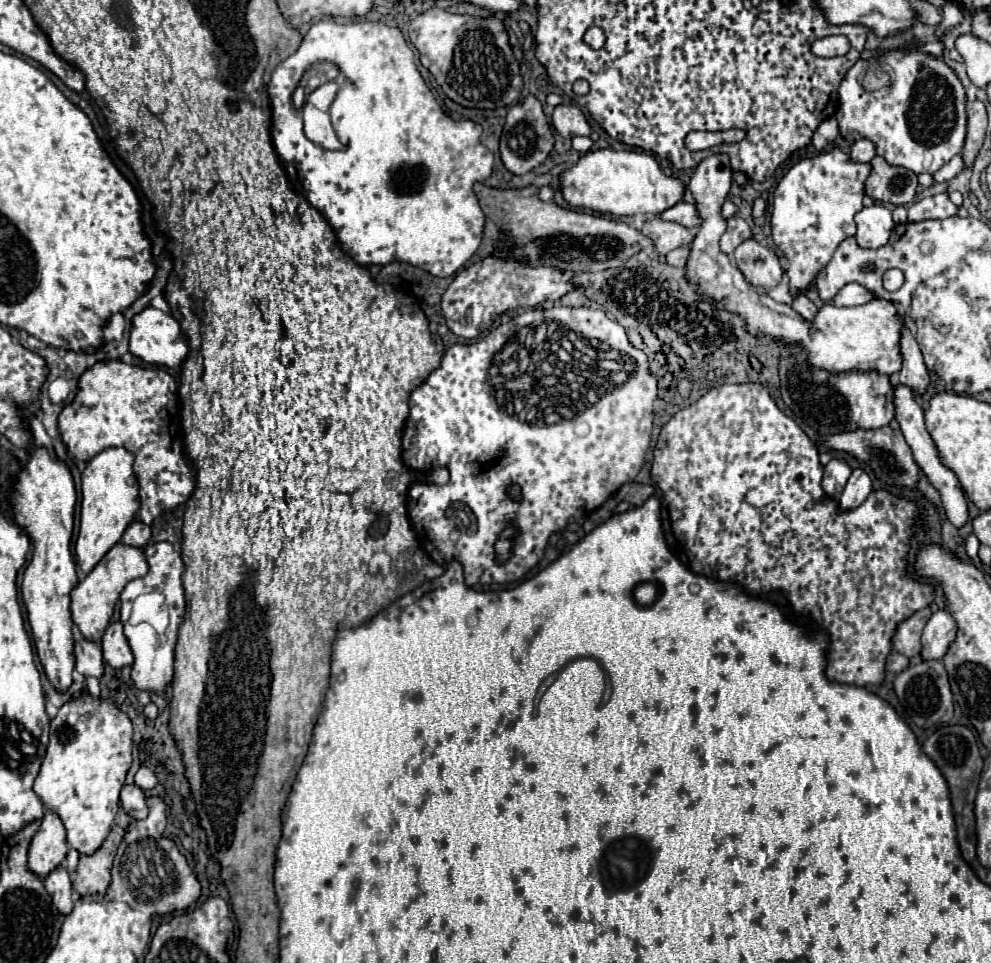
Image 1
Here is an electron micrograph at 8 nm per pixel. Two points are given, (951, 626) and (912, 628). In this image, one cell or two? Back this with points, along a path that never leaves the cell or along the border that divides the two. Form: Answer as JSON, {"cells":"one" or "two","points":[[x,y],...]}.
{"cells":"two","points":[[920,659],[923,648],[921,641],[922,634],[924,628],[926,627],[926,624],[928,623],[928,620],[932,617],[933,613]]}

